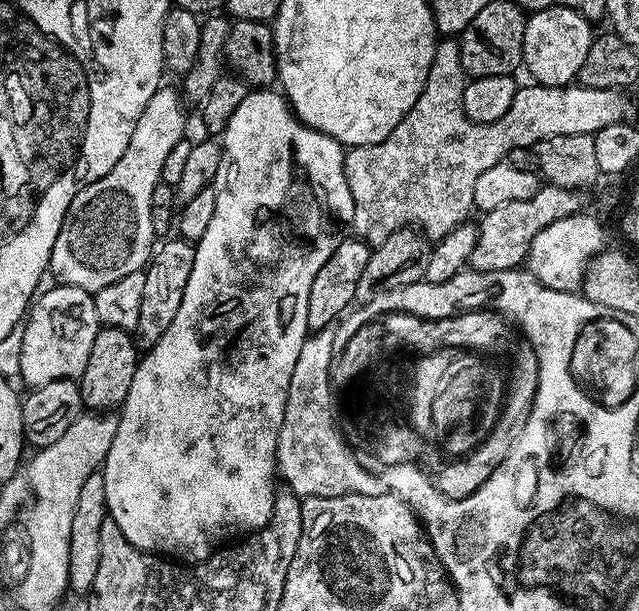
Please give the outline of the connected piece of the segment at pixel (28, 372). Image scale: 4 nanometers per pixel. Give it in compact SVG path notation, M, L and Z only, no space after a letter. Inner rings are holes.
M59 283L55 287L46 293L43 291L33 301L24 320L24 346L20 346L20 380L26 386L81 378L84 366L88 366L88 354L92 354L92 342L96 342L100 323L93 295L74 285Z

